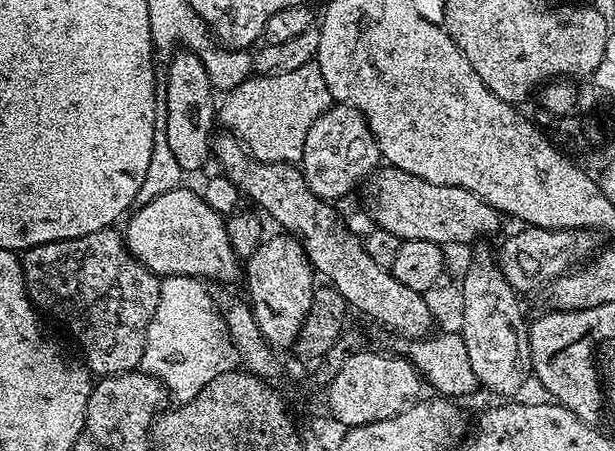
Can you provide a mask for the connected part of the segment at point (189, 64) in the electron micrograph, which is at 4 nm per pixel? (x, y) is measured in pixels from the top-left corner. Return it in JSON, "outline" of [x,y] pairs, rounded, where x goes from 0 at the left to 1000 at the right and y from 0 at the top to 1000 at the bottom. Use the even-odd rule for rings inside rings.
{"outline":[[[285,115],[276,129],[278,142],[272,151],[272,211],[267,217],[263,211],[262,217],[263,242],[265,235],[272,242],[263,255],[268,266],[268,302],[275,308],[276,335],[294,377],[324,377],[346,350],[343,286],[353,279],[353,202],[340,177],[340,160],[333,160],[333,142],[325,122]]]}

